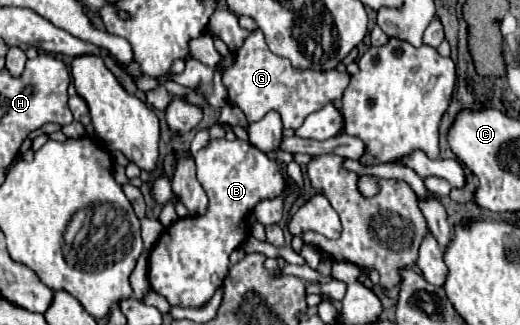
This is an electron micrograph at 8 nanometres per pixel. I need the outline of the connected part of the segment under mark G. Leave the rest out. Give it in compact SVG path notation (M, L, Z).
M256 31L236 51L236 63L224 73L222 81L228 89L230 103L238 105L248 121L260 121L268 111L276 109L282 115L282 123L286 129L298 129L310 113L320 111L330 101L342 97L344 89L348 87L350 75L340 71L298 71L290 65L288 59L276 57L268 49L264 35Z

